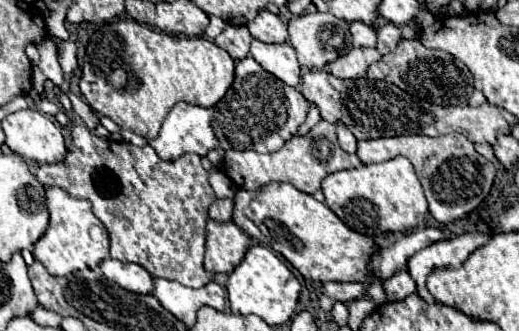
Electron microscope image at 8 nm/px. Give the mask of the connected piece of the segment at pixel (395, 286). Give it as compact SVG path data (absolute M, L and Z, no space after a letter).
M405 269L399 271L397 275L393 275L391 279L387 279L383 283L383 287L385 287L385 293L387 293L389 301L401 301L401 299L405 299L405 297L409 297L411 293L417 291L415 281L411 279L411 275Z

